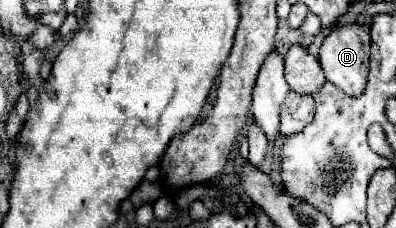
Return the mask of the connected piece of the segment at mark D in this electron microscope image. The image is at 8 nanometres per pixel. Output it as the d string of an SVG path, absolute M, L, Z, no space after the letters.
M350 23L344 27L334 29L320 47L320 65L324 69L324 75L330 83L340 87L348 95L360 95L366 87L368 77L368 51L370 51L370 35L358 25Z

